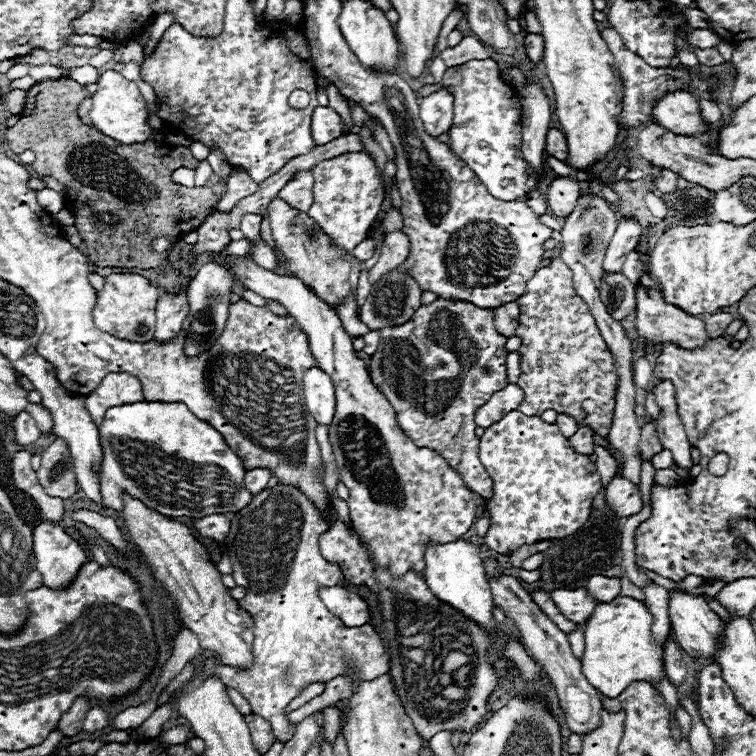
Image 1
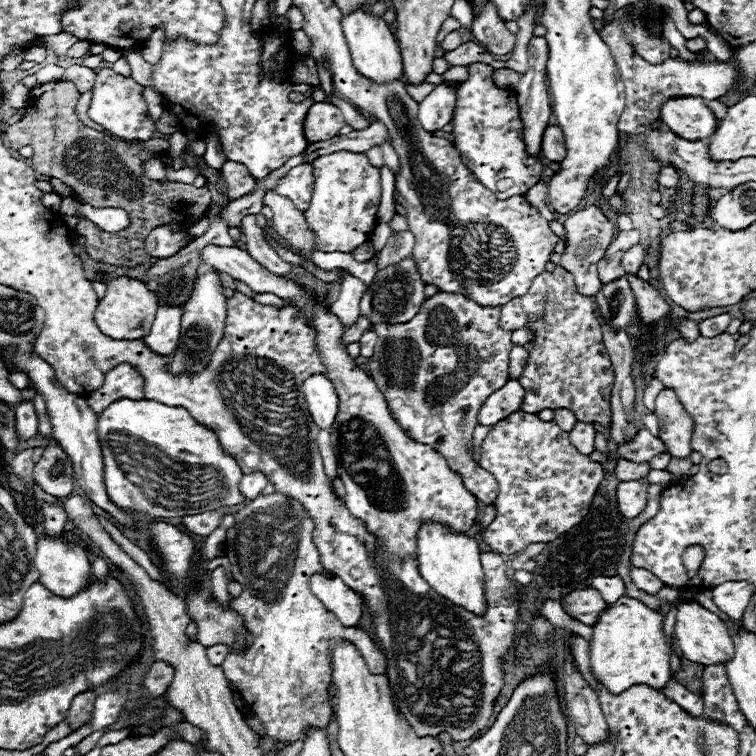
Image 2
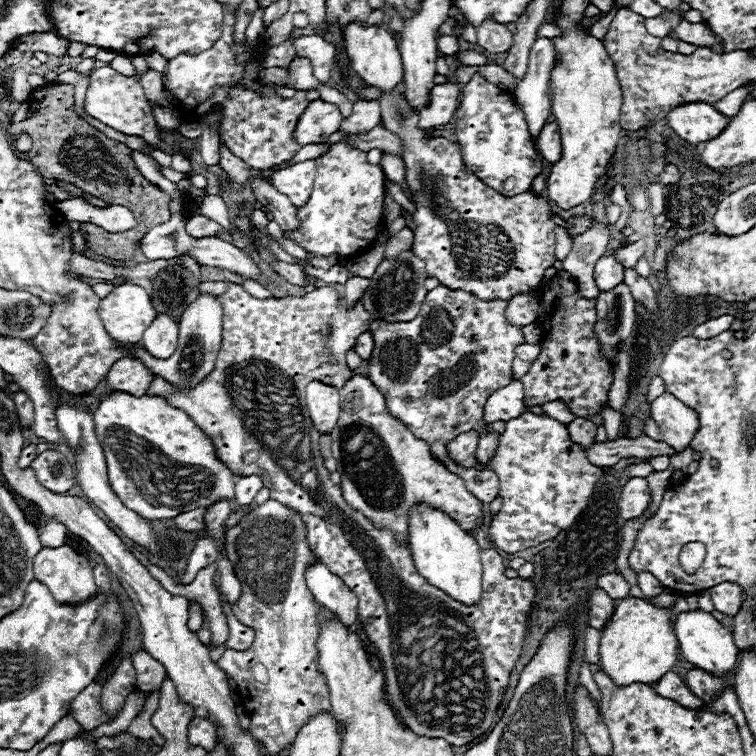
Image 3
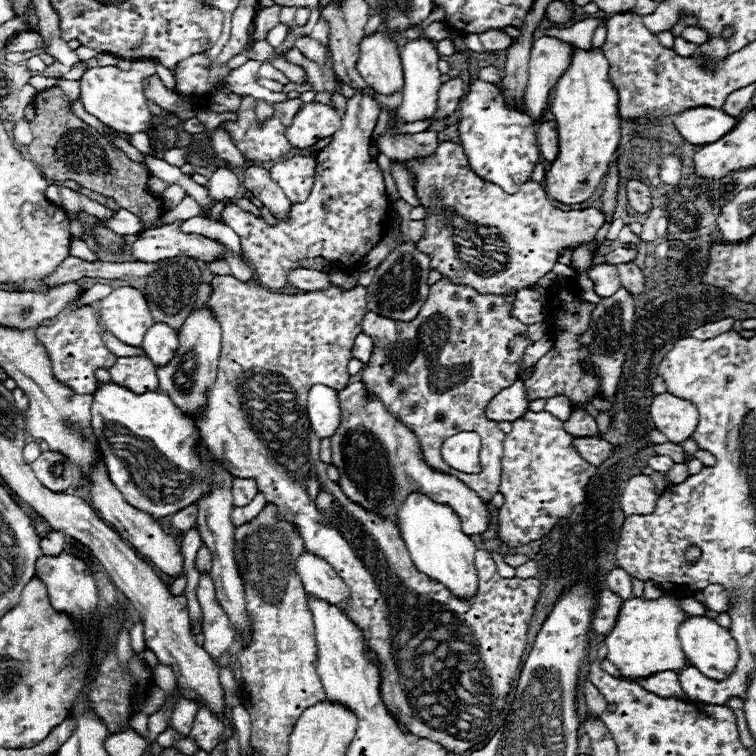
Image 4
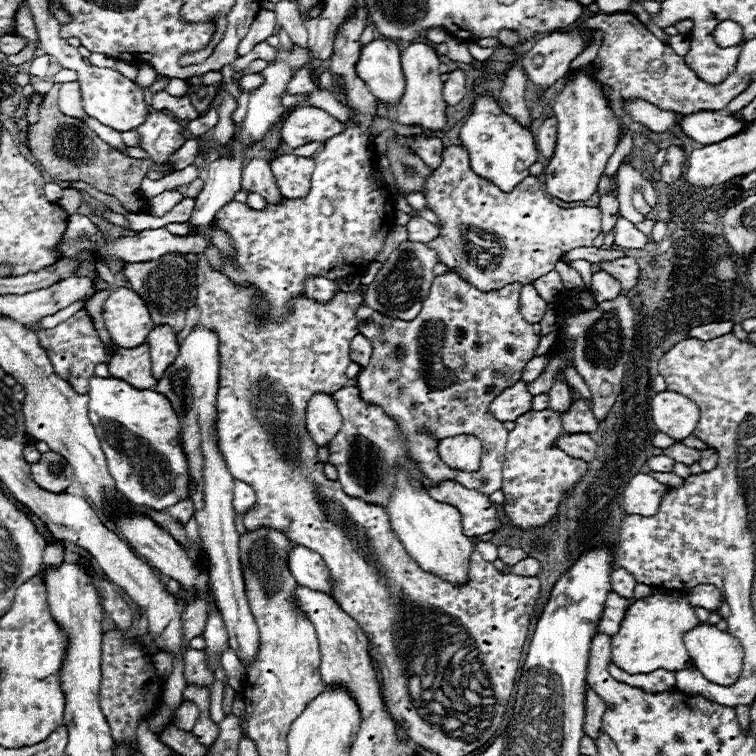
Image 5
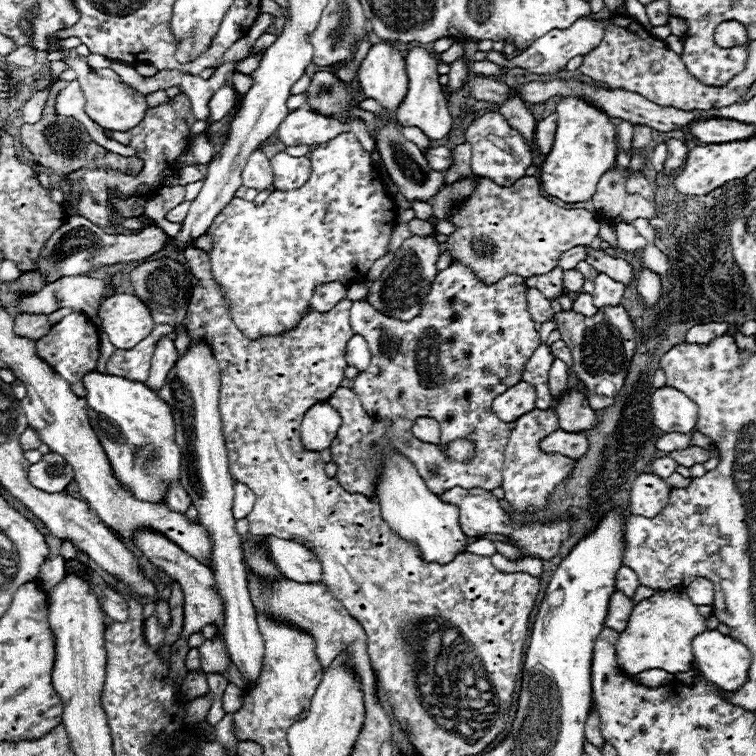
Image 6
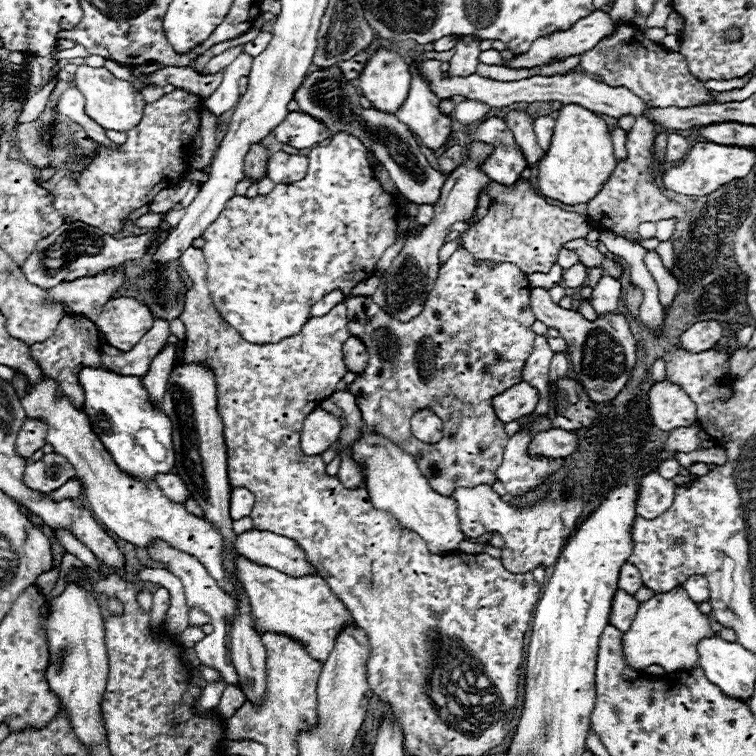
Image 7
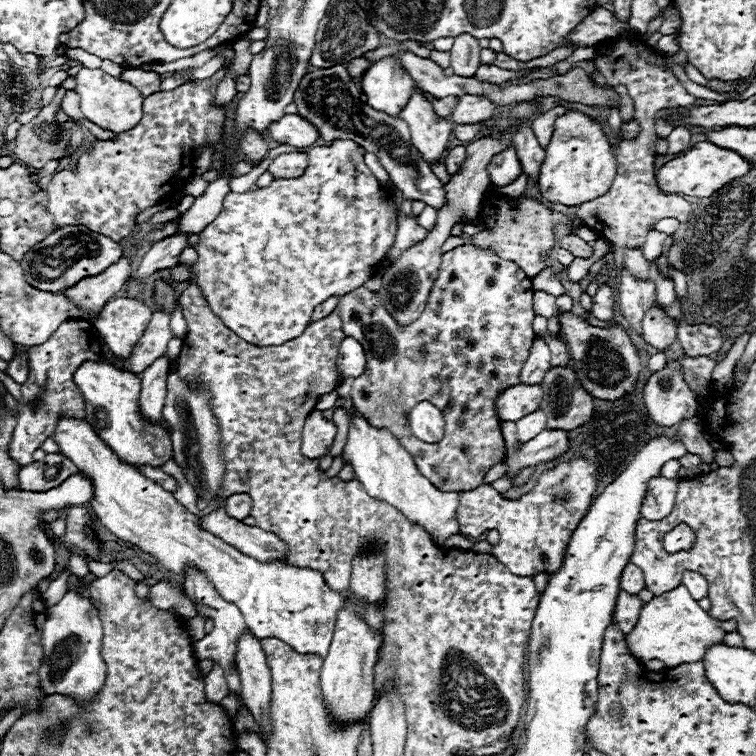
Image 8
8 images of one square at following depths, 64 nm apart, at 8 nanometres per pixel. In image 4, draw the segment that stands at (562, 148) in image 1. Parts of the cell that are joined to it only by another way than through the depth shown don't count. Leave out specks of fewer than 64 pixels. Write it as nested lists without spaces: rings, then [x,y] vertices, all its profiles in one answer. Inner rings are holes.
[[[548,120],[542,122],[536,130],[536,142],[540,148],[540,156],[548,162],[554,162],[558,156],[558,132],[556,132],[556,122]]]

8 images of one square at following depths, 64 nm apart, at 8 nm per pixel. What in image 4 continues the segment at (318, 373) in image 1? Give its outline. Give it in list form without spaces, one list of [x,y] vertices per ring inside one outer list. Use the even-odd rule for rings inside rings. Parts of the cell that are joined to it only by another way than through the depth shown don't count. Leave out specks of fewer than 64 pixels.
[[[312,386],[308,390],[308,420],[318,438],[330,438],[340,424],[338,390],[328,386]]]

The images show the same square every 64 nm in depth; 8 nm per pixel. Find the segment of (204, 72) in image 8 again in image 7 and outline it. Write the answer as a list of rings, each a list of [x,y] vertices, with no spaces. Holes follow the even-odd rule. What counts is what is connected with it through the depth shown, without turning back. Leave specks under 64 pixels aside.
[[[240,44],[240,46],[234,46],[234,48],[230,48],[230,50],[226,50],[226,52],[222,52],[222,54],[218,54],[218,56],[214,56],[214,58],[210,58],[210,62],[206,64],[206,70],[208,70],[208,74],[214,74],[214,72],[218,72],[218,70],[222,70],[222,68],[226,68],[240,52],[244,52],[244,44]]]

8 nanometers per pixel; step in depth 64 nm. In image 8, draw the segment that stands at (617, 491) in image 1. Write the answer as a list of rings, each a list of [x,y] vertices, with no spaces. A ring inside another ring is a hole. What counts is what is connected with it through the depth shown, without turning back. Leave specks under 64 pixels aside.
[[[652,478],[648,482],[648,494],[644,496],[644,506],[640,508],[642,518],[646,520],[660,520],[668,516],[674,508],[674,498],[678,490],[678,480],[668,478]]]

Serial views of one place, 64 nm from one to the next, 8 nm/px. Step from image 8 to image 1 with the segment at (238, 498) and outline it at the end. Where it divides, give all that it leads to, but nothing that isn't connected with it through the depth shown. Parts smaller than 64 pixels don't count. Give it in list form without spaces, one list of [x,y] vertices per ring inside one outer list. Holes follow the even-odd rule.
[[[254,468],[254,470],[248,470],[248,472],[246,472],[246,478],[244,478],[244,486],[246,486],[252,494],[258,494],[260,490],[266,488],[270,476],[272,476],[272,472],[270,472],[268,468]]]

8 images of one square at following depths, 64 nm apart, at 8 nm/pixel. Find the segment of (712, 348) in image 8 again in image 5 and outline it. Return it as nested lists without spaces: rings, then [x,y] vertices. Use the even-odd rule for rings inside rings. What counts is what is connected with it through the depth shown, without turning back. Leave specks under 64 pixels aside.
[[[712,322],[706,326],[692,328],[688,336],[696,338],[696,340],[712,340],[712,338],[718,338],[722,334],[728,334],[732,330],[732,326],[734,326],[734,322]]]

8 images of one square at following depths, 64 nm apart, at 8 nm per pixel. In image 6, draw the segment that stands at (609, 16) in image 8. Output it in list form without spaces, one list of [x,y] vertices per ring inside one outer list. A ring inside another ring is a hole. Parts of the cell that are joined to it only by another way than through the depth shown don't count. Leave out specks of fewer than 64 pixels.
[[[580,18],[576,20],[570,28],[566,30],[552,30],[548,34],[544,34],[542,38],[538,38],[530,48],[526,48],[518,58],[514,58],[512,62],[506,62],[502,58],[498,58],[498,52],[490,52],[486,60],[498,64],[504,64],[504,66],[520,66],[524,70],[528,70],[530,74],[536,74],[536,76],[552,76],[556,72],[562,72],[566,68],[566,62],[578,54],[588,54],[590,50],[594,50],[600,40],[602,40],[602,34],[604,34],[604,28],[598,20],[592,20],[592,18]]]

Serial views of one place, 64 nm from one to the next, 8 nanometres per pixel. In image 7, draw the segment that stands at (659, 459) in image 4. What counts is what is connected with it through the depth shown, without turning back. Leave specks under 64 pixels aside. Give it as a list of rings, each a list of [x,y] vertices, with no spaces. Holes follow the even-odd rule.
[[[668,458],[668,460],[664,460],[664,462],[660,462],[660,466],[656,468],[656,472],[662,476],[662,478],[668,478],[668,480],[672,480],[678,472],[680,472],[680,464],[678,464],[678,460],[674,460],[674,458]]]

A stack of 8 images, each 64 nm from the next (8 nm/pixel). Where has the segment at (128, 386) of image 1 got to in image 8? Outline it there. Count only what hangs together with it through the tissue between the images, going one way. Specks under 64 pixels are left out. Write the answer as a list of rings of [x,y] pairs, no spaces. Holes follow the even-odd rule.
[[[154,312],[148,328],[144,330],[140,342],[134,346],[130,358],[118,358],[120,362],[114,362],[112,358],[116,354],[106,346],[104,346],[104,358],[108,358],[108,362],[120,370],[128,370],[134,374],[144,372],[156,358],[164,356],[166,344],[174,336],[168,322],[170,322],[170,316],[166,312]]]

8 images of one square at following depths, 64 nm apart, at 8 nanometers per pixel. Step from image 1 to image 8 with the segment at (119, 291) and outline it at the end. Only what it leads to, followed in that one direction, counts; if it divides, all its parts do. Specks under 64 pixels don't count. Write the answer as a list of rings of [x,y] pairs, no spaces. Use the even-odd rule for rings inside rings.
[[[116,298],[102,308],[94,326],[114,354],[128,358],[150,320],[152,310],[146,304],[134,298]]]

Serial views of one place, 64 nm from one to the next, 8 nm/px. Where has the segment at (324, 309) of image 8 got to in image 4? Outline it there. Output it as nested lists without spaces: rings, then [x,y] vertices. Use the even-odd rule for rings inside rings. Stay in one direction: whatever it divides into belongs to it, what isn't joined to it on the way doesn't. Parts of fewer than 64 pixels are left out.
[[[296,268],[290,270],[288,274],[288,282],[300,290],[312,292],[312,290],[326,290],[332,286],[332,282],[328,280],[328,276],[324,272],[318,270],[308,270],[308,268]]]

